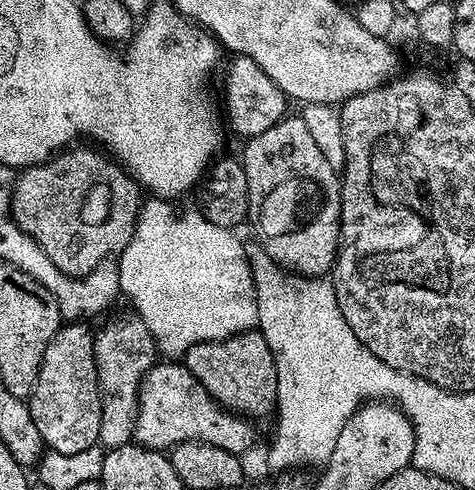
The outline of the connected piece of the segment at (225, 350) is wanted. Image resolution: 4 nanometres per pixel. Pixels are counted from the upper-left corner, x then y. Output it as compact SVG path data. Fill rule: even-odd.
M258 331L240 332L225 340L207 340L190 346L182 357L185 368L202 382L204 389L223 408L245 418L257 418L273 411L278 390L278 370L274 366L274 354L266 346L266 338Z

